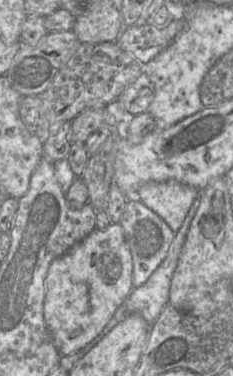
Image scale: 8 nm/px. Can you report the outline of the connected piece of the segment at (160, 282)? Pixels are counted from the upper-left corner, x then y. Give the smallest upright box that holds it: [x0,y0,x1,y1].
[125,193,202,325]

